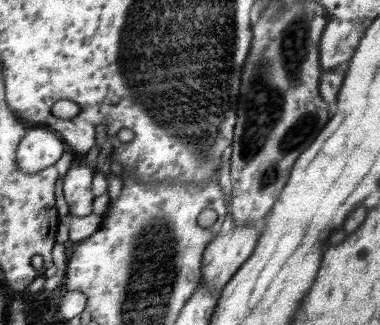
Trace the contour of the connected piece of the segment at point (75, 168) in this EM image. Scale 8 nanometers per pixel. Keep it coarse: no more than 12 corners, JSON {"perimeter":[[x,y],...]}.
{"perimeter":[[72,162],[63,177],[70,215],[93,212],[95,169]]}

